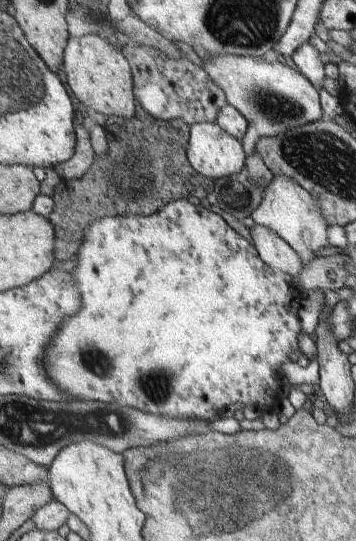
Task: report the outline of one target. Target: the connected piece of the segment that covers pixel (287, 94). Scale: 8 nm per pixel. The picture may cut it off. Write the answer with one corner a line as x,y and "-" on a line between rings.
211,55
203,68
226,94
228,104
241,111
247,119
247,132
241,141
245,155
253,154
254,145
262,138
276,137
289,129
325,118
319,90
296,67
271,57
247,55

